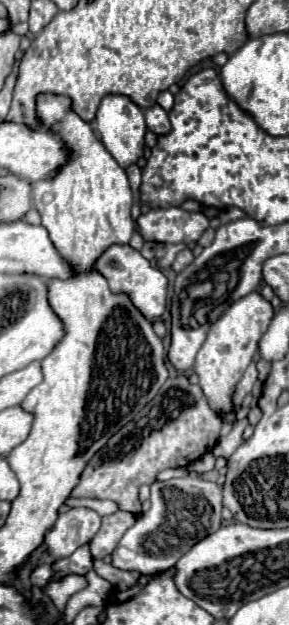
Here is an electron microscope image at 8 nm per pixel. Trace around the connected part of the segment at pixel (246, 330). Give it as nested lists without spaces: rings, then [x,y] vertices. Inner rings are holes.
[[[253,291],[253,293],[233,301],[221,313],[221,317],[209,327],[207,339],[197,353],[193,369],[199,375],[199,385],[201,385],[203,393],[209,397],[211,407],[215,407],[215,411],[219,411],[225,417],[225,421],[233,419],[231,395],[233,395],[235,383],[243,377],[243,371],[253,361],[259,335],[263,335],[263,331],[267,331],[271,317],[273,317],[271,303],[259,291]]]

